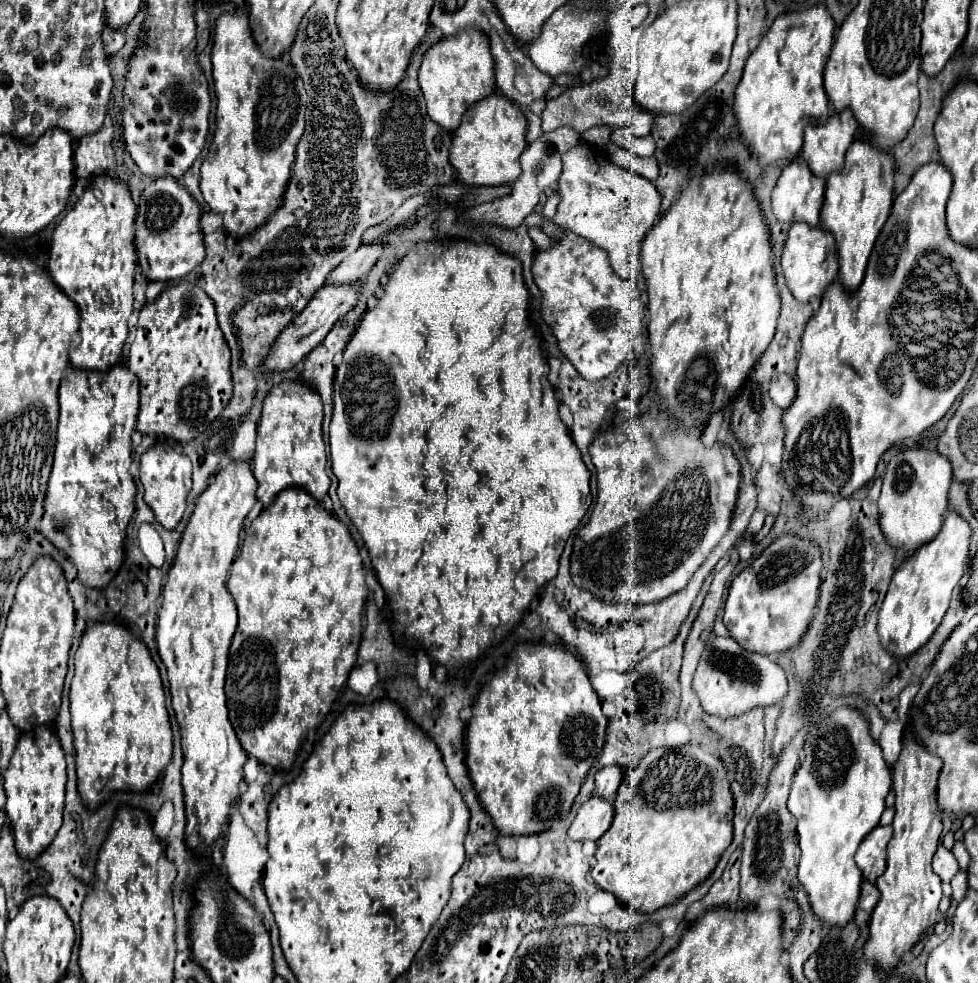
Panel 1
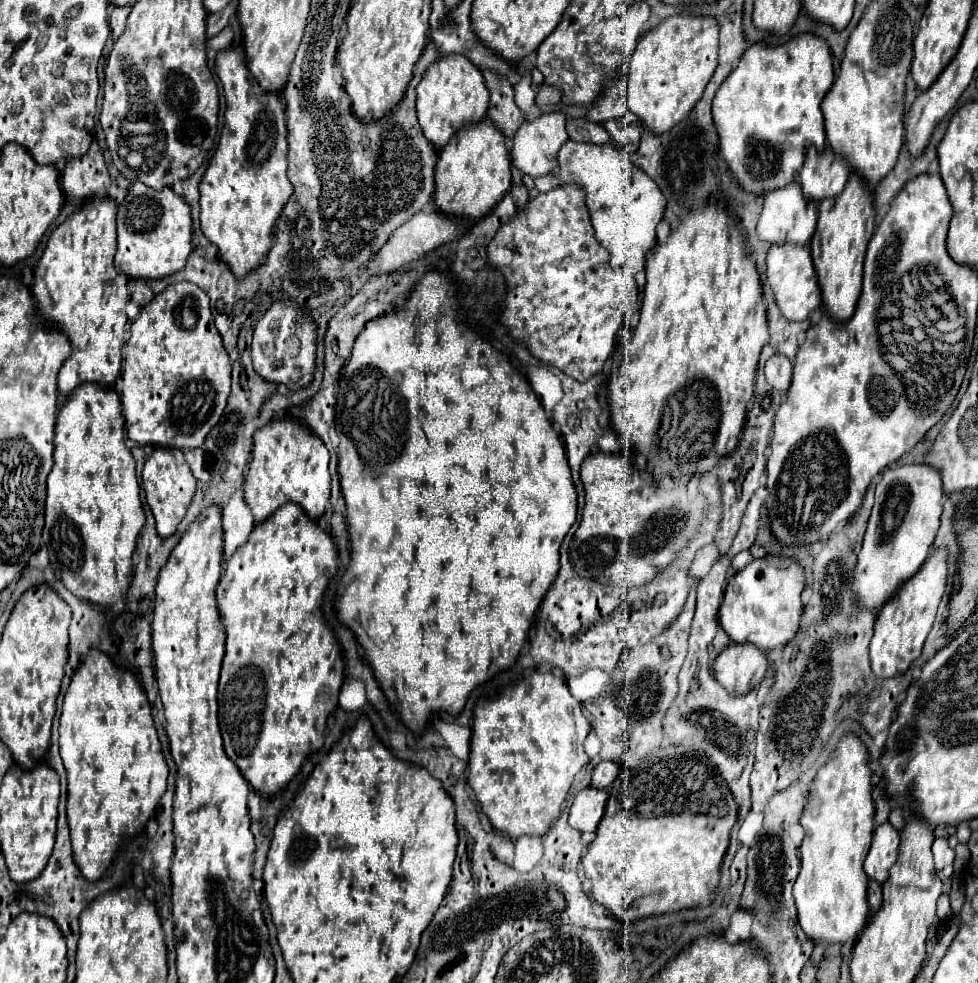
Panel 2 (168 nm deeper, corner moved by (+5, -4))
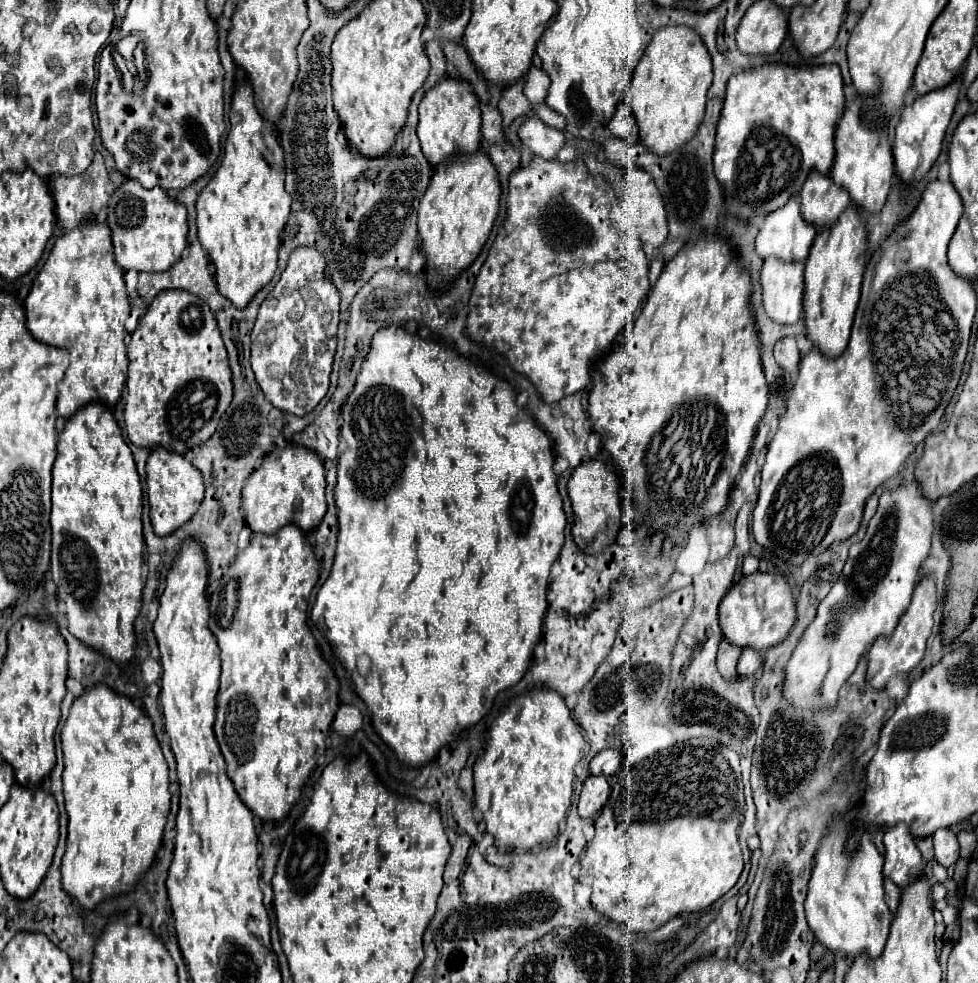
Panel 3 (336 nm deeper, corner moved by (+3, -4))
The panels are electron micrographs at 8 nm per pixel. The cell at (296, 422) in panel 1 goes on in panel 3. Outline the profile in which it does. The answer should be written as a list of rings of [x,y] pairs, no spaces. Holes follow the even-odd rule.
[[[293,442],[285,448],[273,448],[261,466],[245,480],[241,488],[241,508],[247,526],[259,534],[273,534],[285,524],[295,524],[303,532],[315,530],[327,510],[325,462],[313,450]]]

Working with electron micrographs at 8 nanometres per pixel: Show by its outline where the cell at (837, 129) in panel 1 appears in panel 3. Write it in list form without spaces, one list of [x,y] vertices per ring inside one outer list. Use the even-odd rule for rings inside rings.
[[[819,172],[809,174],[809,180],[803,184],[799,200],[803,220],[819,230],[833,226],[841,212],[849,206],[849,196],[845,196],[845,192],[841,192],[841,188],[837,188],[829,180],[829,174]]]

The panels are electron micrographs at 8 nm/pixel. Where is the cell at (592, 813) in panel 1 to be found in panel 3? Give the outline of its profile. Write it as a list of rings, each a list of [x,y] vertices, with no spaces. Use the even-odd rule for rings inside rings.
[[[589,776],[583,784],[581,798],[579,798],[579,816],[581,818],[591,818],[595,816],[597,810],[603,808],[607,796],[609,796],[609,784],[605,776]]]

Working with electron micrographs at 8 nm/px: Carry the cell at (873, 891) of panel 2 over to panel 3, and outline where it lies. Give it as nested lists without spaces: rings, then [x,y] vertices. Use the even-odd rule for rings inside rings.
[[[889,878],[885,880],[885,898],[887,898],[889,910],[895,914],[895,912],[897,912],[899,902],[901,902],[901,888],[899,888],[897,884],[893,884]]]

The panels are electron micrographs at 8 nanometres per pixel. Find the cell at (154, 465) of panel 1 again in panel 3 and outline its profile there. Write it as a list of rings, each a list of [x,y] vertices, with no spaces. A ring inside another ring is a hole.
[[[155,448],[147,460],[147,494],[149,494],[149,516],[157,536],[169,536],[199,510],[205,494],[205,484],[201,472],[181,454],[167,452],[165,448]]]

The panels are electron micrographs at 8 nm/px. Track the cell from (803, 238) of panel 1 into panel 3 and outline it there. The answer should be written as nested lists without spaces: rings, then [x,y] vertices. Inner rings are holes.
[[[765,258],[763,268],[761,268],[761,298],[763,298],[763,308],[767,316],[777,322],[777,324],[795,324],[803,316],[803,264],[785,264],[783,260],[773,260]]]

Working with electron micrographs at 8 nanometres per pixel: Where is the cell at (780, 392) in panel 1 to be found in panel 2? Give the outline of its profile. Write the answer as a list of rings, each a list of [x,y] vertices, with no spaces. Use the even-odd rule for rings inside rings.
[[[771,356],[771,360],[767,360],[765,364],[765,378],[771,384],[773,390],[785,394],[789,384],[791,384],[791,374],[793,374],[793,366],[787,360],[787,356]]]

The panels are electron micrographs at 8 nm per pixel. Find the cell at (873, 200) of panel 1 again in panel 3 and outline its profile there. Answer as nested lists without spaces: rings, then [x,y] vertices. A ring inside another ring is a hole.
[[[849,206],[849,212],[837,220],[833,228],[817,232],[811,246],[809,258],[805,262],[805,300],[803,300],[803,320],[807,338],[823,356],[837,358],[847,348],[853,316],[857,310],[863,270],[867,262],[867,232],[863,218],[857,216],[857,208]]]

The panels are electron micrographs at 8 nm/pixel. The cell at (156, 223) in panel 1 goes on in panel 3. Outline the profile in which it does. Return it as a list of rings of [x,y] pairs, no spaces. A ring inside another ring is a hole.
[[[125,180],[111,196],[107,206],[107,226],[111,228],[115,262],[123,270],[165,272],[187,246],[187,210],[171,200],[161,188],[143,188],[137,180]]]

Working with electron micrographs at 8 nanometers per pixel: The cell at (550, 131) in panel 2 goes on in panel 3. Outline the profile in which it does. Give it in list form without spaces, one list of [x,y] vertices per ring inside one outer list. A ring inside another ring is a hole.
[[[537,116],[525,120],[519,126],[517,134],[525,146],[529,146],[535,154],[545,158],[555,158],[565,142],[565,134],[561,130],[543,124]]]

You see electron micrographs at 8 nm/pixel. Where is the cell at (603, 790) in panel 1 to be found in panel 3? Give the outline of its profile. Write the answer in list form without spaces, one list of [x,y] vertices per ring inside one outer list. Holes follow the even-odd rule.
[[[605,748],[601,752],[597,752],[589,764],[591,774],[595,776],[611,776],[617,772],[617,768],[621,766],[621,754],[613,748]]]

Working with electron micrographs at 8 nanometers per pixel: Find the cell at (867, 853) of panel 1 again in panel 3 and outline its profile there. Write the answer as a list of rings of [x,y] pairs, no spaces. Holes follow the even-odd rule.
[[[897,824],[885,830],[883,842],[887,848],[883,876],[891,878],[897,886],[907,886],[923,870],[923,856],[913,836],[905,824]]]

